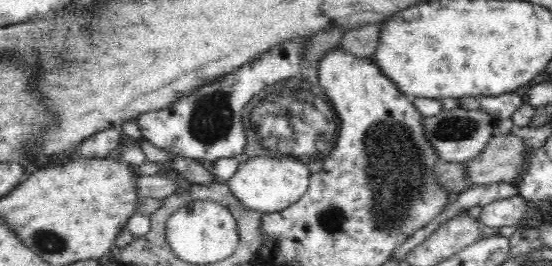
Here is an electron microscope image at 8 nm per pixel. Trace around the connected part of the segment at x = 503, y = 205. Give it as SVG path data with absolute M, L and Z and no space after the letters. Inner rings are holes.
M517 194L507 200L497 200L482 207L479 218L483 224L491 228L519 227L520 221L525 219L525 214L531 206L523 195Z

